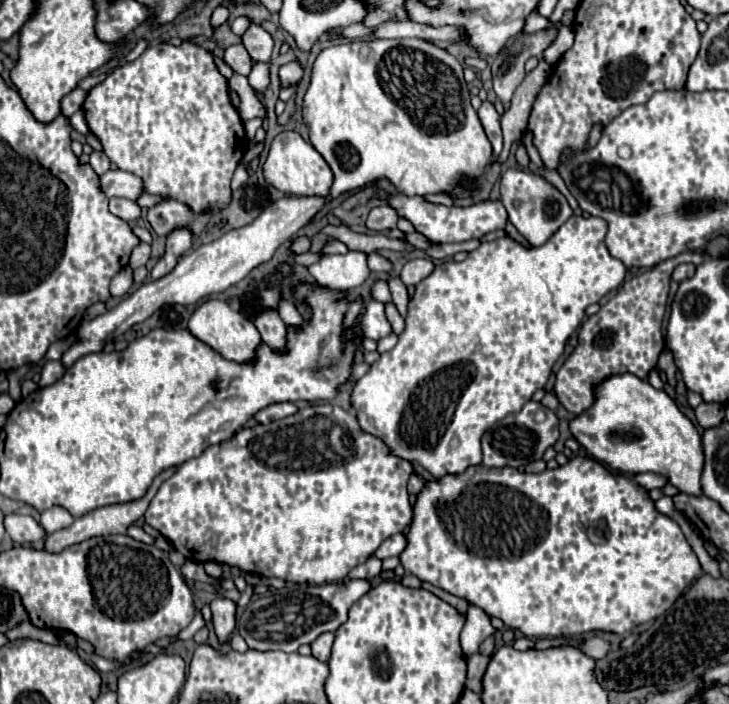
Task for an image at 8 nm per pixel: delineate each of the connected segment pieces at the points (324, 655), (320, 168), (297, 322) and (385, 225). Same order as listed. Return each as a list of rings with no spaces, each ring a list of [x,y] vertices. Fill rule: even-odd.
[[[326,632],[324,636],[318,636],[312,642],[312,656],[322,660],[322,662],[328,662],[330,660],[330,652],[332,652],[332,644],[334,644],[334,634],[332,632]]]
[[[280,132],[274,138],[264,164],[264,176],[274,188],[290,196],[328,196],[334,182],[334,174],[322,154],[296,132]]]
[[[282,300],[280,308],[278,308],[278,314],[284,320],[284,324],[288,324],[290,328],[302,328],[304,326],[304,318],[298,312],[298,308],[294,306],[292,300]]]
[[[378,206],[370,212],[368,220],[366,220],[366,228],[372,232],[388,232],[392,228],[396,228],[396,212],[392,212],[392,208],[384,208]]]

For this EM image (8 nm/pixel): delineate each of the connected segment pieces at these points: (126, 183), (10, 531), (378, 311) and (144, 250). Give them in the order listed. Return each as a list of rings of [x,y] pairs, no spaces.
[[[108,170],[102,178],[102,188],[104,192],[114,198],[114,196],[122,196],[128,200],[138,200],[144,194],[144,182],[142,178],[124,172],[124,170]]]
[[[10,514],[4,518],[6,534],[16,542],[16,544],[30,544],[38,542],[46,536],[46,530],[32,518],[32,516],[20,516],[20,514]]]
[[[370,300],[366,304],[364,316],[362,316],[362,334],[364,334],[364,338],[380,340],[380,338],[388,336],[390,332],[392,332],[392,328],[390,328],[390,324],[384,316],[384,304]]]
[[[142,242],[140,246],[136,246],[136,248],[132,250],[130,268],[140,268],[140,266],[144,266],[144,264],[148,262],[148,258],[150,258],[150,246]]]

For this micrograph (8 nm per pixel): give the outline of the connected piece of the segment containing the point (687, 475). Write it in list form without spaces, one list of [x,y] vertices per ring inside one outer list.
[[[632,374],[610,376],[596,388],[596,402],[570,422],[574,438],[590,456],[622,474],[654,472],[666,476],[680,492],[700,496],[700,468],[704,464],[700,434],[674,400]]]

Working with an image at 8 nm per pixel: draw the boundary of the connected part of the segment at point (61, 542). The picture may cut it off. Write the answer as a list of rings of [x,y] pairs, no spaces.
[[[168,468],[168,470],[164,470],[162,474],[158,474],[158,476],[154,478],[152,486],[148,488],[146,496],[144,496],[144,498],[140,498],[140,500],[134,500],[134,502],[124,502],[124,504],[110,504],[110,506],[96,508],[96,510],[92,510],[92,512],[88,512],[88,514],[84,514],[84,516],[76,518],[72,526],[68,526],[68,528],[64,528],[64,530],[58,530],[58,532],[48,534],[48,536],[46,536],[46,542],[44,542],[44,550],[48,550],[48,552],[62,552],[64,548],[74,546],[74,544],[80,544],[80,542],[84,542],[84,540],[88,540],[88,538],[94,538],[94,536],[124,534],[124,532],[128,530],[128,526],[132,526],[132,522],[136,522],[138,518],[142,518],[142,516],[144,516],[144,512],[146,512],[146,508],[148,508],[150,500],[154,498],[156,490],[160,488],[160,484],[162,484],[164,480],[168,480],[174,472],[176,472],[176,468]]]

